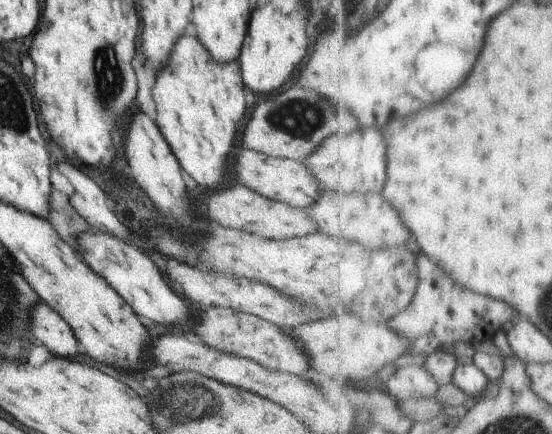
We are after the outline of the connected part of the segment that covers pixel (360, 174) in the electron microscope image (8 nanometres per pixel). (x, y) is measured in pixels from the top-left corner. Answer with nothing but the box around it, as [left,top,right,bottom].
[307,128,387,192]

